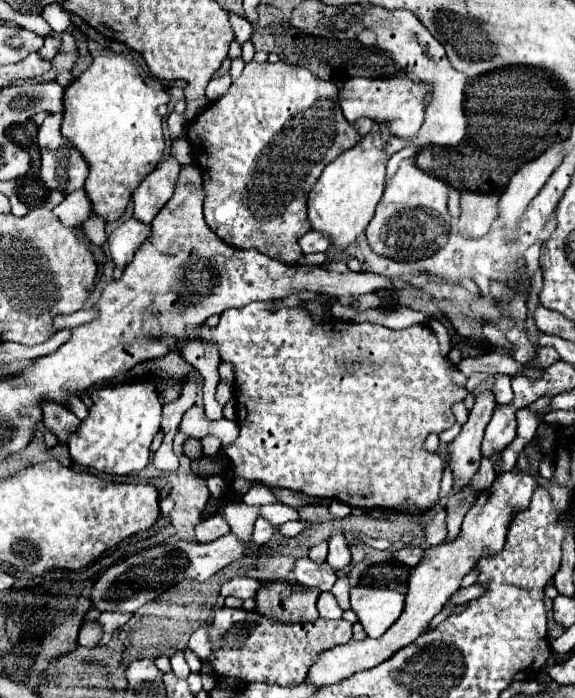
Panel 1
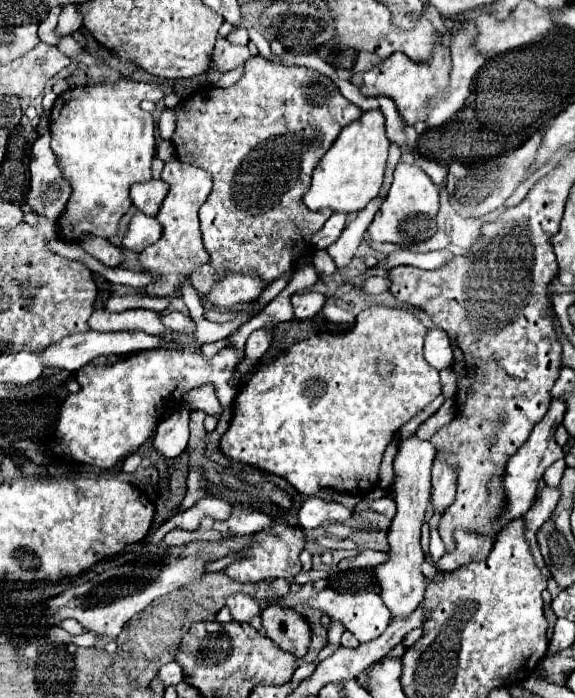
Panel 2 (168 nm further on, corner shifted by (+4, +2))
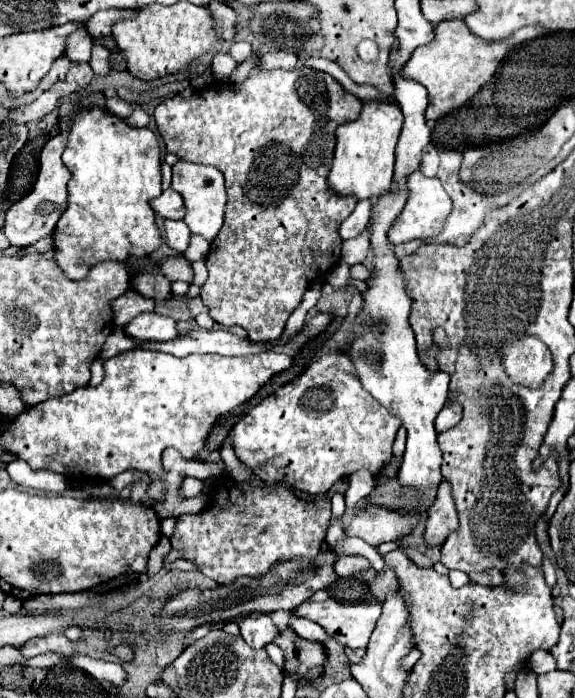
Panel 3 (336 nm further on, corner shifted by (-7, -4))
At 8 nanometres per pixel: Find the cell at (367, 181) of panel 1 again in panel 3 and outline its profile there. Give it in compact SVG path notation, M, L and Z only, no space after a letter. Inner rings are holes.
M366 101L356 121L336 129L334 163L328 173L328 185L338 197L356 197L358 201L376 199L390 191L394 175L394 147L402 127L402 111L396 103Z

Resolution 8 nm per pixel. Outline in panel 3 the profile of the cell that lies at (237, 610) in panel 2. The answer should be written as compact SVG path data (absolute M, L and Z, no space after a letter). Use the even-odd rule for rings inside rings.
M268 615L244 617L238 625L240 625L240 635L254 649L262 649L266 643L274 641L274 637L278 635L278 629Z

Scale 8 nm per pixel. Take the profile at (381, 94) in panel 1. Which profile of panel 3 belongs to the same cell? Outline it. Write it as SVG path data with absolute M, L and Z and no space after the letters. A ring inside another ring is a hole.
M460 19L438 23L434 33L436 33L434 41L418 47L400 71L400 75L404 79L418 81L420 85L426 87L428 101L430 101L428 109L426 109L426 121L430 121L430 123L438 121L440 117L448 115L450 111L454 111L454 109L462 107L466 101L470 101L478 93L478 89L494 77L500 61L506 57L510 47L530 41L528 33L532 33L534 35L532 39L536 39L534 27L532 29L522 27L520 31L512 33L512 39L508 39L504 43L480 43L480 39L474 39L474 35L468 31L466 23Z

